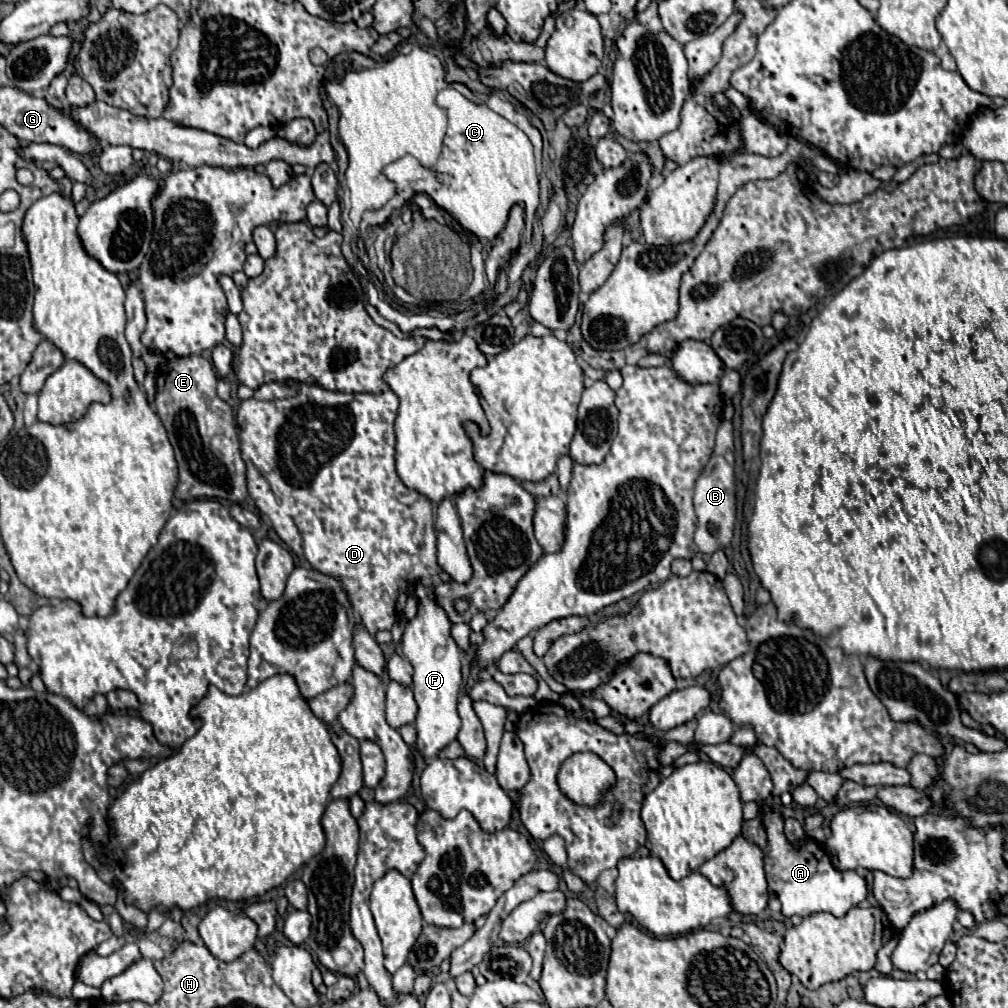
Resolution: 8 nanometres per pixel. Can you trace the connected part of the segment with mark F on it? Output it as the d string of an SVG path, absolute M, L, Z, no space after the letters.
M418 583L414 595L420 599L420 609L418 615L406 623L404 633L402 633L402 651L406 659L414 667L414 699L418 703L418 713L416 713L416 749L424 759L438 757L438 753L456 739L456 733L460 729L460 717L456 713L456 703L458 703L458 693L462 685L462 673L460 673L460 649L452 641L450 635L450 621L436 605L436 597L432 597L432 591L428 585Z

